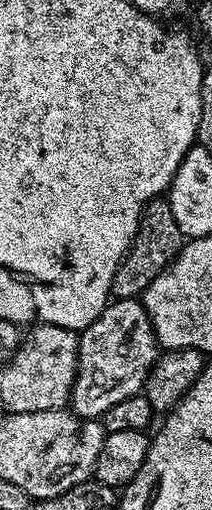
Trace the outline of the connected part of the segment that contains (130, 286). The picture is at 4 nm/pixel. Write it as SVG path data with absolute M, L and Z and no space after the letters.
M161 196L148 202L140 217L138 232L132 241L132 247L120 263L118 272L114 272L112 281L112 298L139 299L146 288L159 274L180 255L180 249L186 239L184 233L178 228L178 220L174 220L174 212L170 212L170 204L167 197Z

